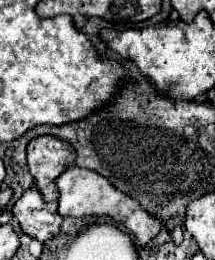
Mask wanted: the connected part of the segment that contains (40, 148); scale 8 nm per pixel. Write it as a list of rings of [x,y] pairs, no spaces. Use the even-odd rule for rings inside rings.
[[[43,135],[33,139],[27,145],[27,165],[35,179],[35,185],[43,193],[47,201],[57,201],[57,185],[55,179],[71,165],[75,163],[77,153],[71,149],[49,149],[47,141],[51,135]]]

